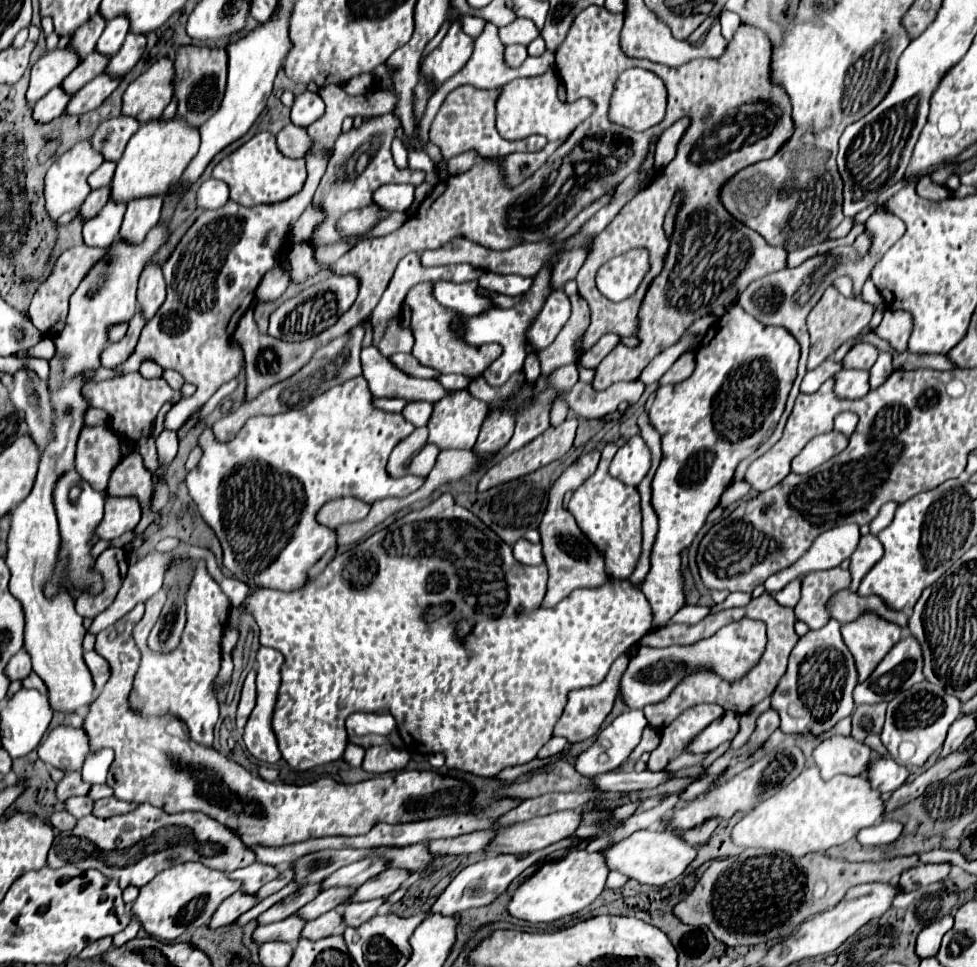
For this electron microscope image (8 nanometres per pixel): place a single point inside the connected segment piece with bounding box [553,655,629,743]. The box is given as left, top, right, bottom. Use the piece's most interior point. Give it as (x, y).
(587, 708)

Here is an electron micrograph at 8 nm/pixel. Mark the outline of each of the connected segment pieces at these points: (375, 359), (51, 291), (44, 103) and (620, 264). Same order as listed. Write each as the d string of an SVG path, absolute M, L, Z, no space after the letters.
M369 345L361 351L363 377L369 383L369 391L375 397L401 397L407 401L429 401L435 403L445 397L445 389L435 379L407 377L397 369L377 347Z
M71 247L65 253L59 255L59 259L53 265L51 275L39 285L39 289L33 295L31 301L31 317L33 317L33 325L43 333L43 335L55 335L57 329L63 329L65 321L67 321L67 301L71 297L71 291L75 291L79 287L79 281L83 281L83 277L91 271L91 265L95 265L97 261L101 261L101 257L107 255L107 249L95 249L95 247Z
M61 87L51 89L43 99L39 99L35 103L35 107L33 107L33 121L41 121L41 123L53 121L55 117L59 117L65 111L69 99L71 97Z
M645 249L627 251L619 257L613 257L597 271L597 288L611 301L623 301L635 293L647 269L649 255Z

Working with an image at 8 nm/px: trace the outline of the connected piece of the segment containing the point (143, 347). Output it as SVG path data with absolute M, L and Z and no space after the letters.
M327 85L319 89L319 95L323 97L327 111L325 115L315 121L313 125L307 127L309 137L313 137L313 145L315 149L307 151L307 181L303 185L303 189L295 195L289 197L287 201L279 201L279 205L257 205L255 209L247 209L243 205L237 205L235 201L227 201L221 209L215 211L203 211L195 223L187 229L187 233L181 237L181 241L177 243L177 247L173 249L171 257L165 261L163 265L163 275L167 281L167 299L165 303L159 307L159 313L155 313L155 317L143 327L141 337L133 349L133 353L119 365L115 367L119 371L119 375L127 375L131 371L137 371L141 361L151 359L157 365L161 365L163 369L173 369L179 371L185 379L185 383L191 383L197 387L195 395L191 399L181 399L179 403L175 403L169 413L165 415L165 429L177 431L191 413L195 413L203 403L207 403L207 399L225 383L237 377L241 363L243 363L243 353L241 349L235 349L229 345L231 335L237 329L239 319L243 317L243 313L249 309L249 305L255 299L255 289L261 281L261 277L273 269L279 263L279 253L283 247L283 237L289 237L291 233L291 225L295 225L295 221L299 219L299 213L303 213L303 209L307 209L307 205L313 199L313 193L325 173L327 161L331 157L333 145L341 133L341 123L345 117L349 115L357 115L357 113L367 113L367 115L385 115L389 113L395 103L397 97L391 91L371 91L367 95L347 95L339 85Z

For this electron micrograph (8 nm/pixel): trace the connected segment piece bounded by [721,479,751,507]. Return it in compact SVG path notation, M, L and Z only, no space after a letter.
M743 479L743 481L733 481L733 483L725 489L725 493L723 493L723 497L721 497L721 505L727 507L727 505L743 499L749 491L751 491L751 485L747 485L745 479Z

